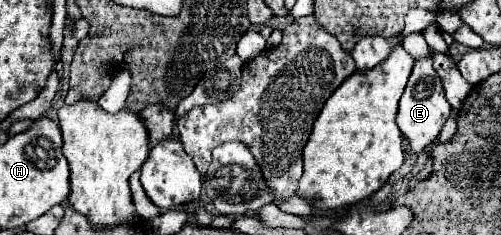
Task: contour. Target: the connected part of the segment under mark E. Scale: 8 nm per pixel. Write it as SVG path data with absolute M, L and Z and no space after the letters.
M431 56L417 60L413 66L413 72L409 76L407 88L399 100L399 110L397 110L397 126L399 126L401 134L409 140L411 150L415 154L419 154L427 144L431 144L437 138L437 134L441 132L443 124L447 122L451 110L453 108L443 94L441 80L439 80L433 64L431 64Z

